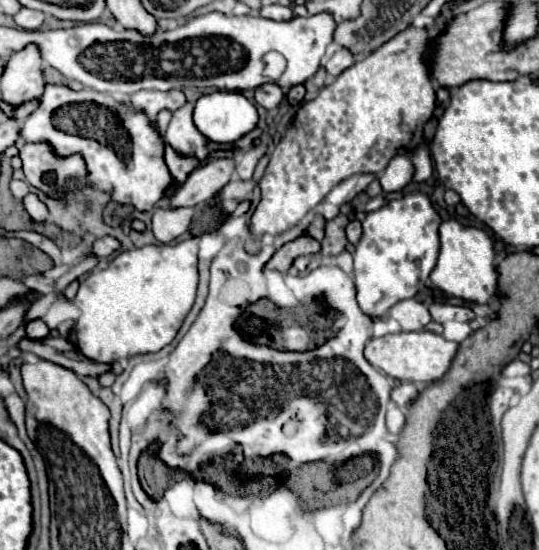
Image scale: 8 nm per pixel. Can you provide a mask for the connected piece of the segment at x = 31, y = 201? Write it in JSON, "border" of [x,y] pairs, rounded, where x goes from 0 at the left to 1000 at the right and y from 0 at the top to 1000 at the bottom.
{"border":[[[52,351],[45,362],[41,362],[41,369],[45,369],[45,376],[48,376],[48,384],[52,384],[52,391],[63,398],[63,402],[85,402],[89,398],[89,380],[85,380],[85,373],[71,362],[71,355],[63,355],[63,351]]]}

